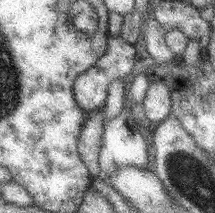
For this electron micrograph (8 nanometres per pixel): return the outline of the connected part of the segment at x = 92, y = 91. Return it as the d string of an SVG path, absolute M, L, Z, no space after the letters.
M111 36L108 53L75 82L74 91L78 104L87 112L105 107L111 83L119 78L130 78L139 70L135 65L138 60L135 45L127 43L123 37Z

